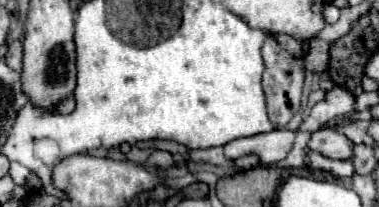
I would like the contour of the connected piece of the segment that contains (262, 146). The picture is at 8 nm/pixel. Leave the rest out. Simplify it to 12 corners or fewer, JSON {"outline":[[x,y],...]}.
{"outline":[[273,130],[225,144],[225,156],[237,160],[257,154],[263,164],[283,160],[295,134]]}

